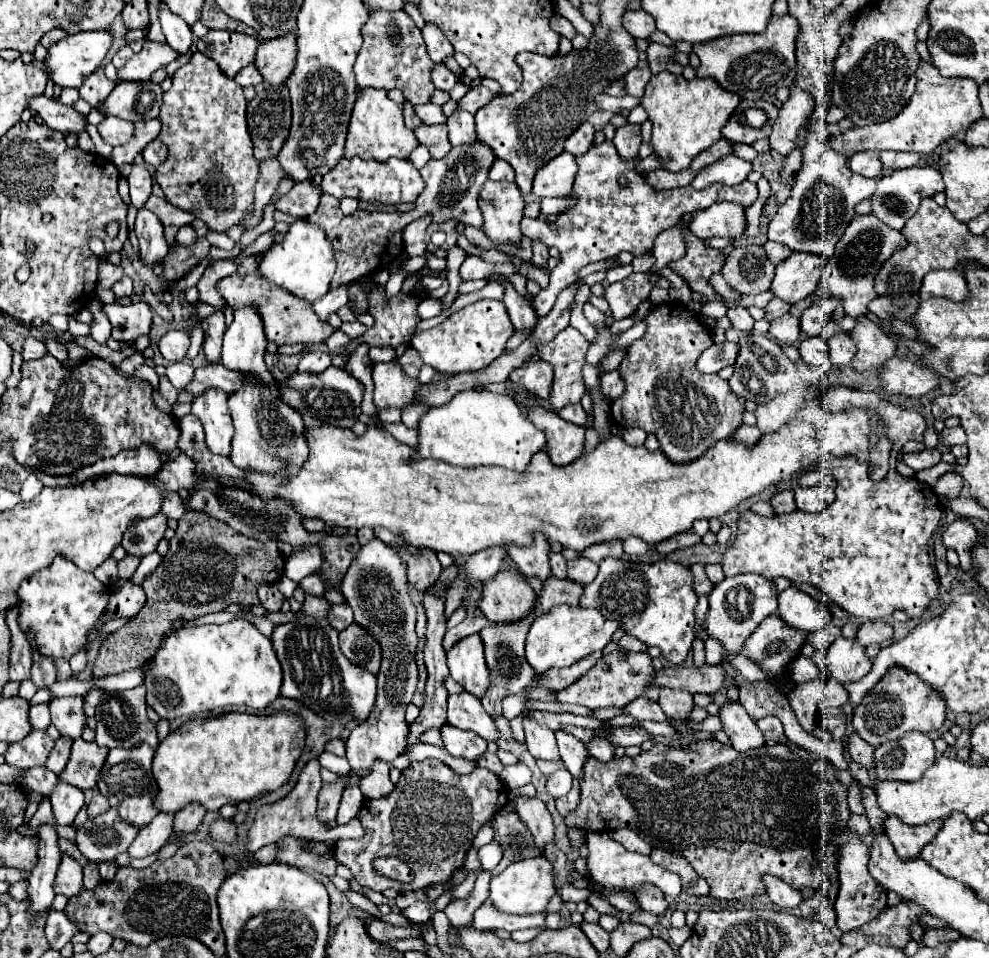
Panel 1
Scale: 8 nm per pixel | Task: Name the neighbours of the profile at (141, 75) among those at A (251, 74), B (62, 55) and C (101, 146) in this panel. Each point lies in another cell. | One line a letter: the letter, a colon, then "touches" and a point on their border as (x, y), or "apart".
A: apart
B: apart
C: apart

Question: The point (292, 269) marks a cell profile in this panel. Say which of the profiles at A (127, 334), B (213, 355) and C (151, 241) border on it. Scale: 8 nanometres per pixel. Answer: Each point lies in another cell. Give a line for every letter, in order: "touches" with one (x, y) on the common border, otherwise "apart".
A: apart
B: apart
C: apart

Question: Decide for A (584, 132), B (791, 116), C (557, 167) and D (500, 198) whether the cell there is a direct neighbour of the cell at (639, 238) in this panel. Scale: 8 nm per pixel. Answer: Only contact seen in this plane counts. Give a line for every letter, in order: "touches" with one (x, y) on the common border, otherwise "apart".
A: touches (585, 151)
B: apart
C: touches (575, 175)
D: touches (519, 226)

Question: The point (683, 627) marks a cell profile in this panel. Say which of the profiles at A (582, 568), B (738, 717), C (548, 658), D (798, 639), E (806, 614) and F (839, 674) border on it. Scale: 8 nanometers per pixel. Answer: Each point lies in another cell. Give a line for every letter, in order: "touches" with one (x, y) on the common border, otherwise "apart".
A: touches (595, 577)
B: apart
C: touches (601, 614)
D: apart
E: apart
F: apart

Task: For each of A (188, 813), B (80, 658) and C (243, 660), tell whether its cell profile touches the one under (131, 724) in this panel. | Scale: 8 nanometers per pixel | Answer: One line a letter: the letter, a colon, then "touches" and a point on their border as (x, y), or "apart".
A: apart
B: apart
C: touches (145, 695)

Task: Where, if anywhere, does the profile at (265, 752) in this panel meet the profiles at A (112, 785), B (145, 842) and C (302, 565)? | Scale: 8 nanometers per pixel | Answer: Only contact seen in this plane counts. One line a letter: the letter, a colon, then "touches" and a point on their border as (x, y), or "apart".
A: touches (155, 782)
B: touches (166, 812)
C: apart

